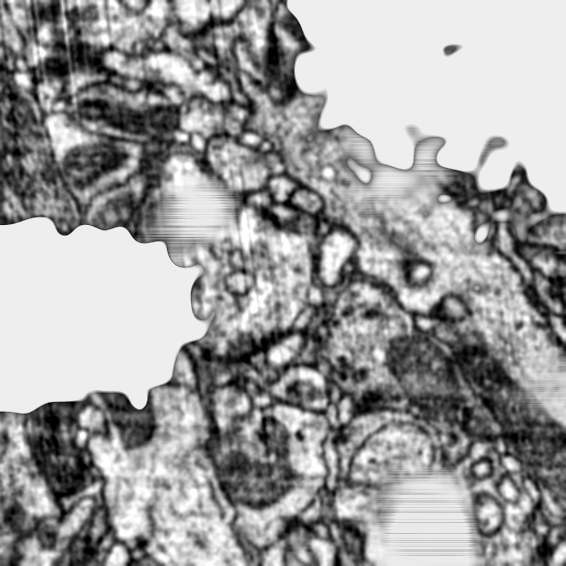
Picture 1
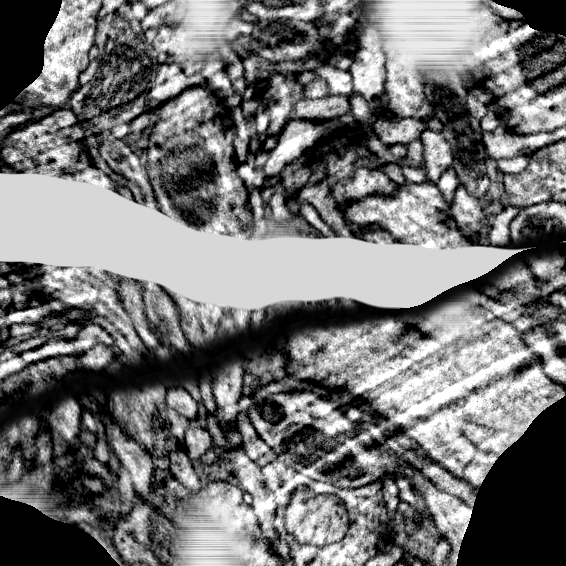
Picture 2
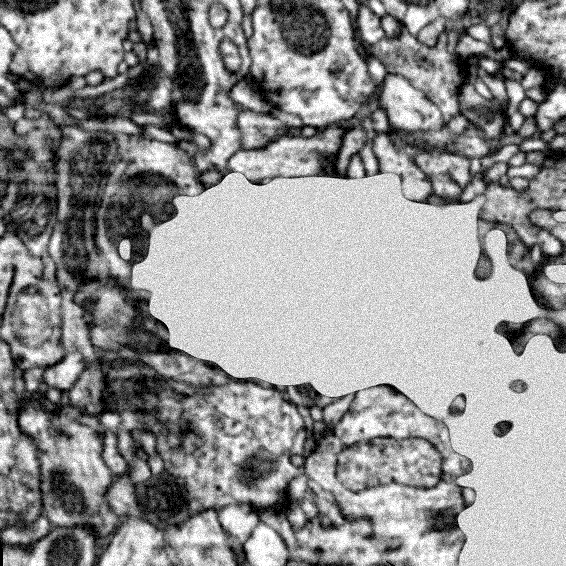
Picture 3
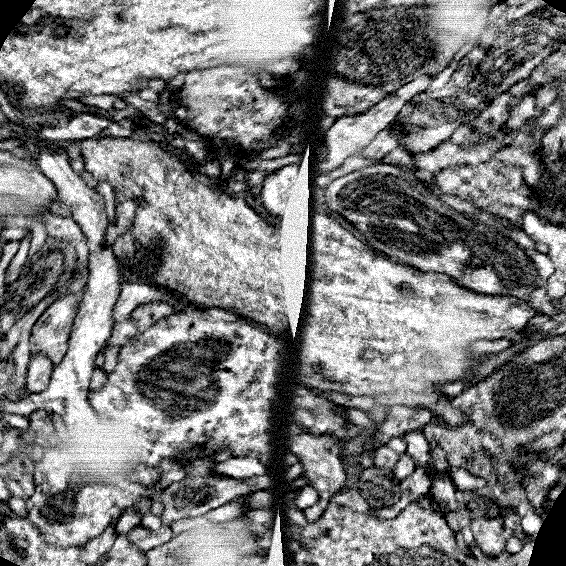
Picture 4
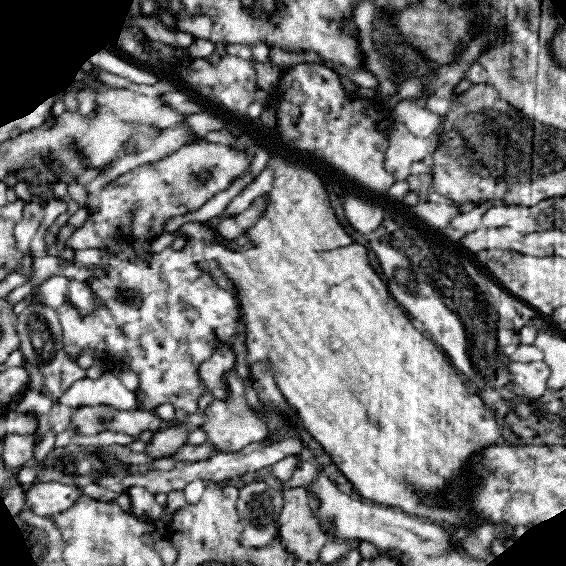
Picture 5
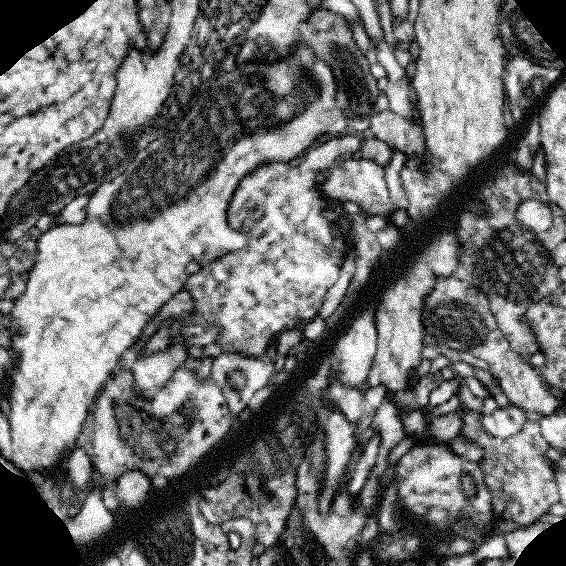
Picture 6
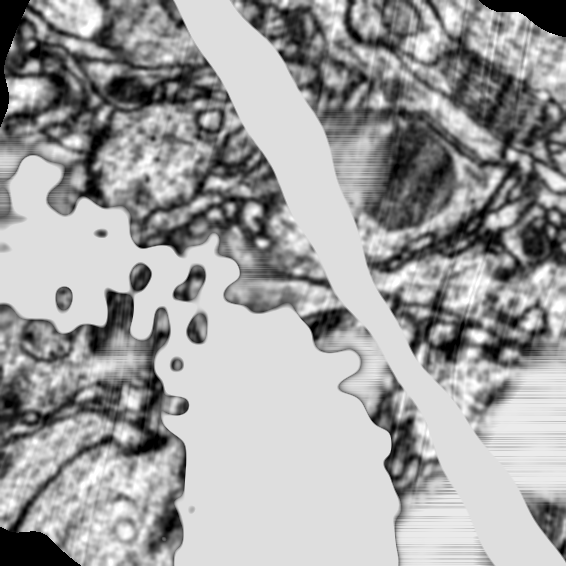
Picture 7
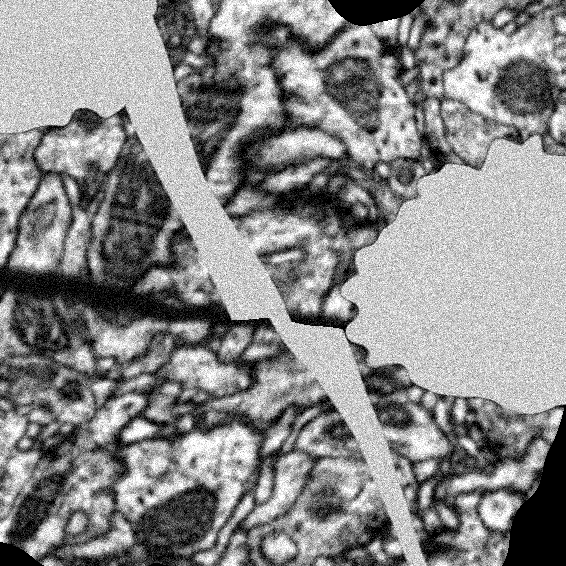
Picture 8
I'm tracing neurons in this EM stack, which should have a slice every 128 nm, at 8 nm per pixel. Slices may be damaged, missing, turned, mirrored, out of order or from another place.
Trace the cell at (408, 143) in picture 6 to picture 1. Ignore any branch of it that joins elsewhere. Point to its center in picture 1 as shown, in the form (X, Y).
(202, 117)

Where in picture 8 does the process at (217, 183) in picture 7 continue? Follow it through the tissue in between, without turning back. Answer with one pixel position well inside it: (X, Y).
(77, 240)

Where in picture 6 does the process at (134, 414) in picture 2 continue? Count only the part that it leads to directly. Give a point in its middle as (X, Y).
(191, 421)

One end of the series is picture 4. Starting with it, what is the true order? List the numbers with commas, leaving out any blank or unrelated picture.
4, 5, 2, 7, 3, 8, 1, 6

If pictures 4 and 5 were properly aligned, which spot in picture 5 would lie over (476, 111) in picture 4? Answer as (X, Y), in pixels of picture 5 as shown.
(509, 244)

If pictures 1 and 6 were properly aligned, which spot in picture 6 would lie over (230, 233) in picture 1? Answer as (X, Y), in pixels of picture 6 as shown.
(297, 228)

